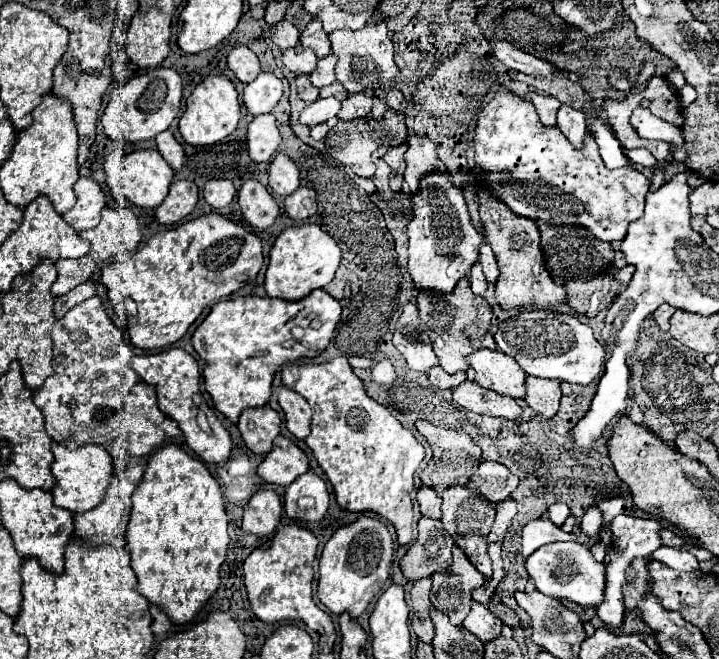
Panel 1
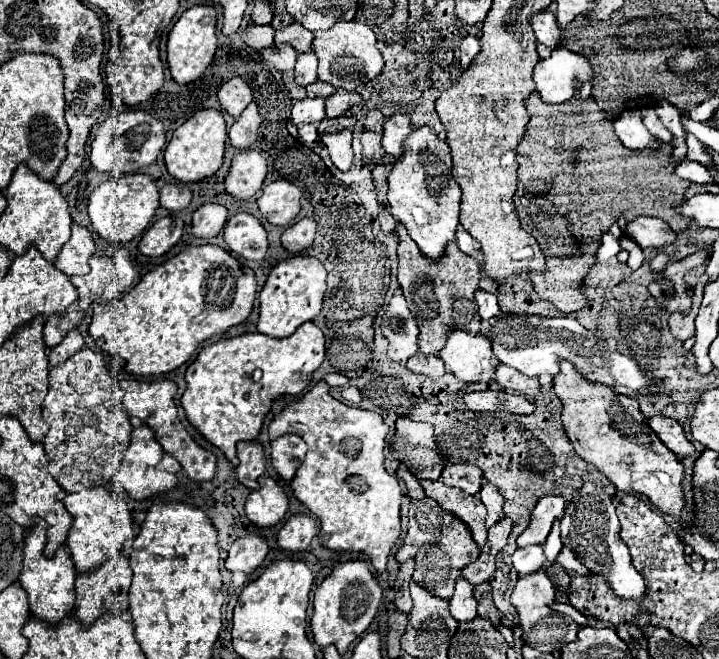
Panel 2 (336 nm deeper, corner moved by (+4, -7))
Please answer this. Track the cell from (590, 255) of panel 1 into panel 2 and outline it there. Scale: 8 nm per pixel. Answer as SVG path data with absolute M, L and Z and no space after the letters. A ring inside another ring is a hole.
M533 93L527 99L527 109L531 119L527 123L523 143L519 143L517 149L519 185L515 193L515 211L521 227L537 239L547 259L547 269L543 273L531 273L529 277L541 299L551 301L561 313L573 313L581 311L587 303L587 297L581 293L581 283L595 263L601 237L605 231L609 231L612 222L620 215L625 217L626 223L639 215L647 215L663 219L673 231L685 229L689 221L677 215L671 205L685 201L689 181L673 173L675 163L671 163L671 145L661 145L661 151L627 151L627 147L615 137L615 117L601 111L591 97L581 99L577 93L573 99L569 99L569 103L547 105L537 97L537 93Z

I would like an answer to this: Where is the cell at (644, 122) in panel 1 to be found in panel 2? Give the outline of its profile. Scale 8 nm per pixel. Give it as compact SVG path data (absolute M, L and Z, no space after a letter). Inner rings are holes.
M653 107L643 109L643 123L645 123L647 131L649 131L653 137L661 139L663 143L673 145L673 135L671 135L663 125L661 125L661 121L659 121L659 117L657 117L657 113L655 113L655 109L653 109Z

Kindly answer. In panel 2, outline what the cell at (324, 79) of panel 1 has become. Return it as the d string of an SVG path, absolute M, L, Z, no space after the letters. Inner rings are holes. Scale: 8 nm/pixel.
M303 53L297 57L295 81L303 87L317 81L317 57L315 57L315 53Z

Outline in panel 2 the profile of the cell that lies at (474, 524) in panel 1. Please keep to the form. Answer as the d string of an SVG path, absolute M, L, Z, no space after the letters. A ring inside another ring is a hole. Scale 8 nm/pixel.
M421 481L425 495L435 499L443 511L455 515L461 519L469 531L477 547L481 549L487 539L487 527L485 527L485 505L475 495L465 495L461 489L453 489L441 481Z

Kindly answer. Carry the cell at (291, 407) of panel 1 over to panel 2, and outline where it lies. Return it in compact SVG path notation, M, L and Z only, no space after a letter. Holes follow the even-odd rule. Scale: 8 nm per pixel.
M295 433L281 435L281 437L271 441L271 461L273 461L273 467L277 469L277 473L285 481L293 479L297 467L305 459L305 453L307 453L307 445Z

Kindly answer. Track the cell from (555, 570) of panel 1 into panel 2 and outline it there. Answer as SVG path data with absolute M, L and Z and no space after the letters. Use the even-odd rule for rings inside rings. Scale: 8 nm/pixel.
M531 545L517 549L513 555L513 567L517 569L519 575L529 575L533 571L541 571L547 567L547 557L543 553L543 545Z

